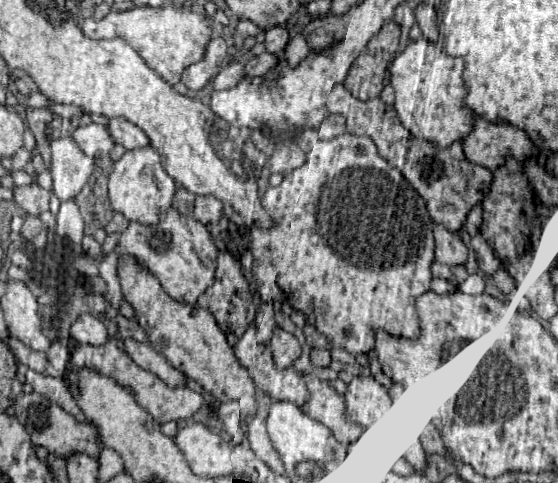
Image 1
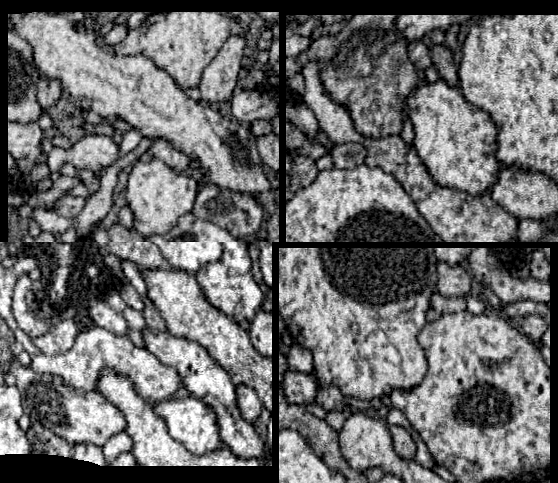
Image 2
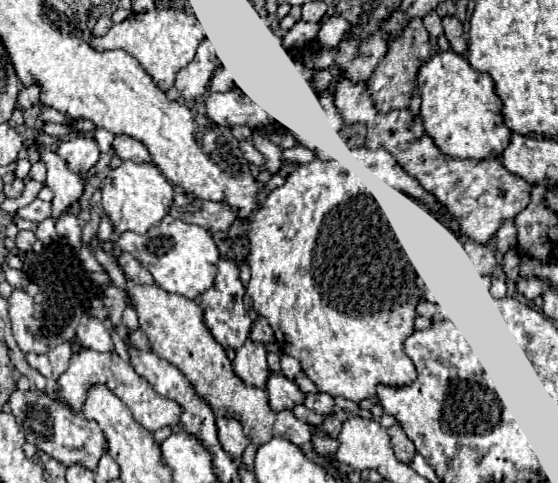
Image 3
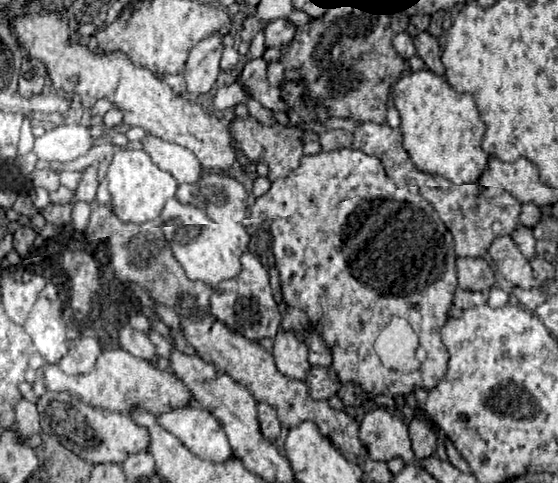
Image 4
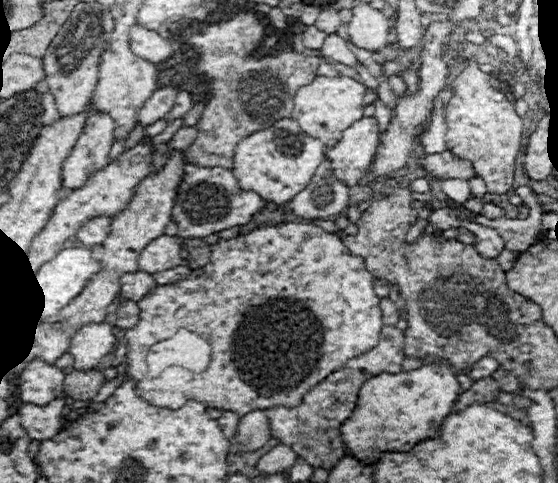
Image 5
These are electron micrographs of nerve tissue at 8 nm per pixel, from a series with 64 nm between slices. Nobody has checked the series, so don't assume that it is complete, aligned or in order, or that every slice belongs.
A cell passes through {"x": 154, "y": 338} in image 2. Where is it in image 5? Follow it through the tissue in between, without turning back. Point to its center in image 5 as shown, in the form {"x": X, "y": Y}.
{"x": 105, "y": 194}

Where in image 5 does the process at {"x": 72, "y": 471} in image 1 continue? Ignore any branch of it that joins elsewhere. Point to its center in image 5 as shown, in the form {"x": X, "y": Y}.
{"x": 21, "y": 72}

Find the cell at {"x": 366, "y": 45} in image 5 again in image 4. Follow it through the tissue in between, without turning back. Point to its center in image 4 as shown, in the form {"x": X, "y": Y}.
{"x": 64, "y": 143}

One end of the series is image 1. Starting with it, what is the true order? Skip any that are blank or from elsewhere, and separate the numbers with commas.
1, 3, 2, 4, 5

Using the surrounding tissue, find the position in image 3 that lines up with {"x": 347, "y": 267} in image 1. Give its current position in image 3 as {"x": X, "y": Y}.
{"x": 336, "y": 313}

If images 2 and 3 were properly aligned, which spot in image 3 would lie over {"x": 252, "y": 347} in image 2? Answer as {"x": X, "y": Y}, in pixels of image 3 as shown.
{"x": 239, "y": 379}

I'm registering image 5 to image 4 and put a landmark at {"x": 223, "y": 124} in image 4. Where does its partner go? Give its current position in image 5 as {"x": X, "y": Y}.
{"x": 395, "y": 190}

